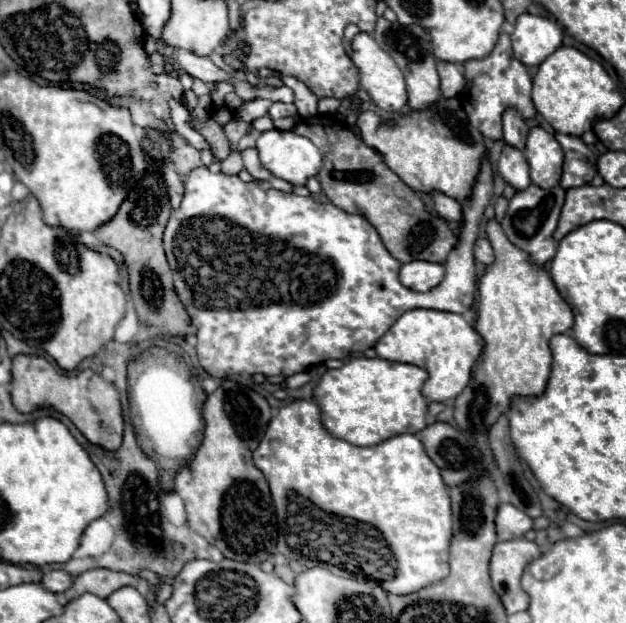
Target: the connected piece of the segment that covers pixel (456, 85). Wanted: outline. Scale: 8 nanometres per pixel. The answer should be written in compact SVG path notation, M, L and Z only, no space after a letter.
M437 62L437 70L441 76L443 98L455 98L465 88L463 70L457 64L447 64L447 62Z

